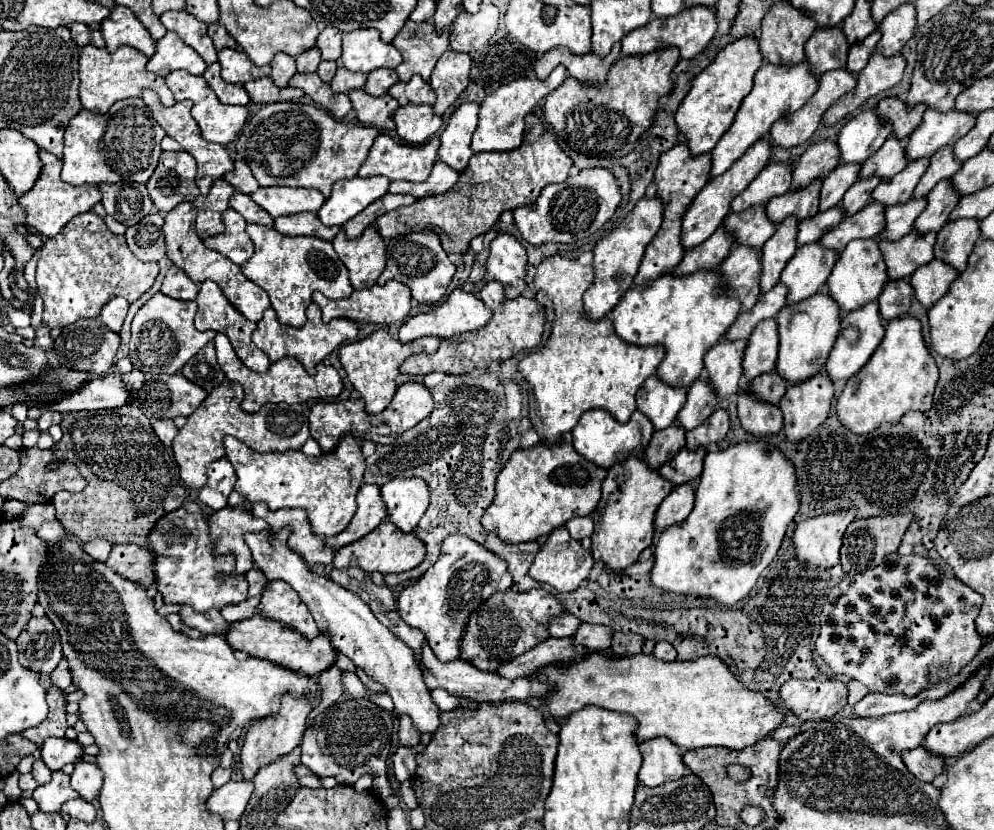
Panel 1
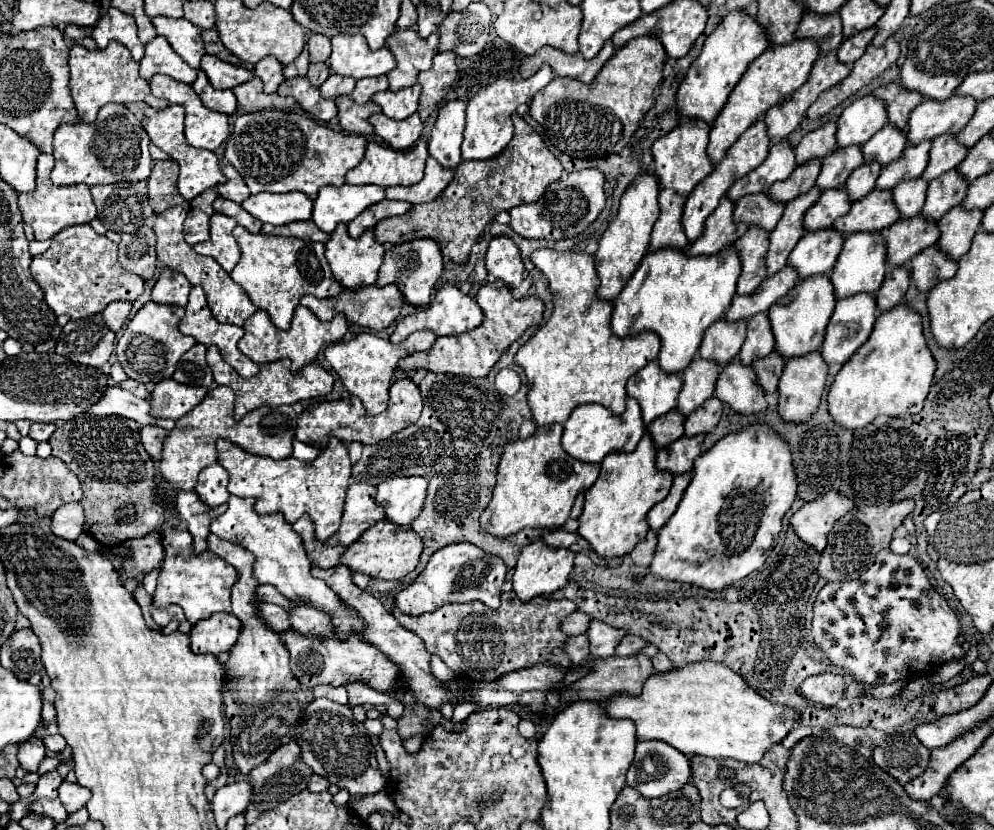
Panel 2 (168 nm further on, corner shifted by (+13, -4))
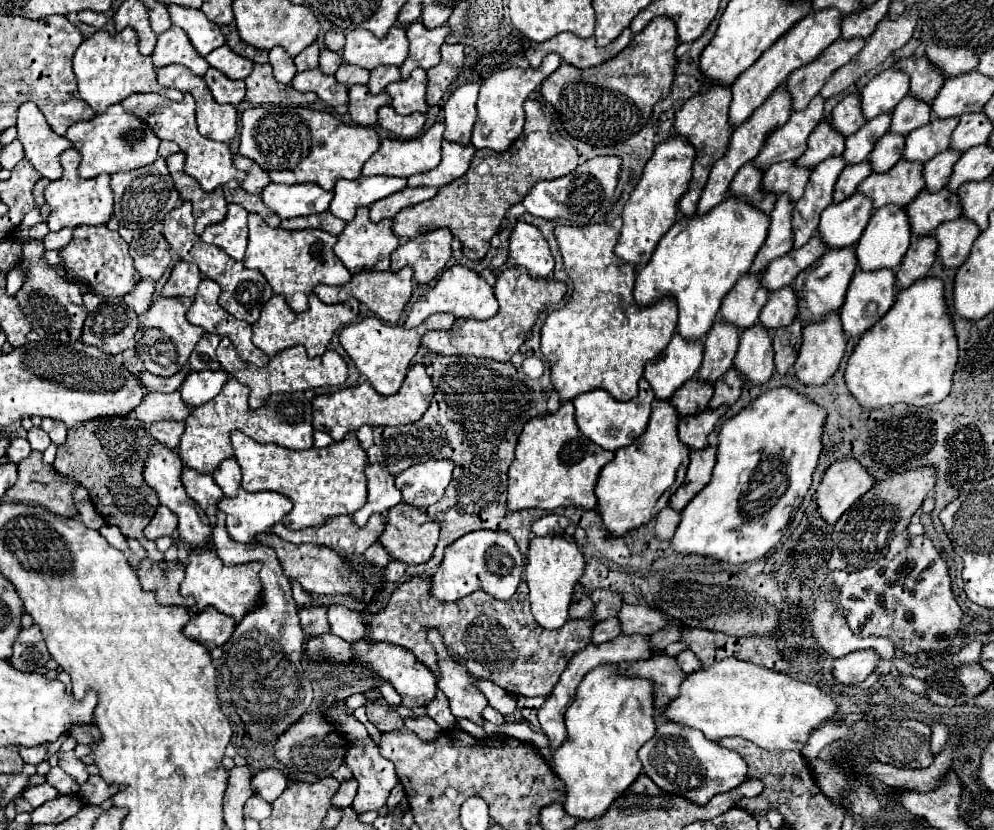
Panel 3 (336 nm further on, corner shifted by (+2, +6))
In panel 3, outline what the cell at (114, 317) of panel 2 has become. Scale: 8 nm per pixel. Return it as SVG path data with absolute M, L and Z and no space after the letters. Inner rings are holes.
M141 280L133 292L129 292L129 294L123 296L123 300L125 300L125 304L129 304L137 314L143 314L143 312L151 306L153 290L155 290L155 284L153 284L153 282Z

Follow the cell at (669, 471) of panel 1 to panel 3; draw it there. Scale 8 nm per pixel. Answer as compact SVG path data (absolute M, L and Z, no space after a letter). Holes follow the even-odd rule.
M725 406L717 410L705 410L697 416L685 416L679 420L679 440L691 450L703 450L709 446L707 436L713 432L717 420L725 414Z

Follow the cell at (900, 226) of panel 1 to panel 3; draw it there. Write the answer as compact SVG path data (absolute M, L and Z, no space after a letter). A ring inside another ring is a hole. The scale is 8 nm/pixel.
M941 152L937 154L933 160L929 160L929 164L923 166L923 180L925 180L925 190L927 192L937 192L943 190L947 186L947 180L953 172L955 162L959 160L961 152Z

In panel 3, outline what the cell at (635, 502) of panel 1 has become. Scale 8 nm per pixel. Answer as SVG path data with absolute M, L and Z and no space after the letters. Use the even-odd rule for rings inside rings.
M655 400L649 426L641 440L619 448L613 462L601 470L595 488L599 502L597 510L605 528L613 532L613 536L625 536L625 532L653 520L667 506L671 494L675 494L683 484L689 464L689 448L677 438L677 422L679 416L671 404Z

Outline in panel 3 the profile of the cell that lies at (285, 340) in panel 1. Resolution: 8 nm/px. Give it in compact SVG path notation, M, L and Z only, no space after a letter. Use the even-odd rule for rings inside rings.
M311 294L309 296L309 310L303 314L295 314L287 306L283 296L273 296L265 304L259 320L253 324L253 344L259 350L263 350L267 356L275 356L281 350L287 350L291 346L301 344L301 346L305 346L307 356L315 358L327 350L327 346L329 346L329 342L337 330L341 330L341 328L345 328L357 320L357 314L359 314L359 302L355 298L349 298L347 302L329 306L329 304L321 302L315 294Z

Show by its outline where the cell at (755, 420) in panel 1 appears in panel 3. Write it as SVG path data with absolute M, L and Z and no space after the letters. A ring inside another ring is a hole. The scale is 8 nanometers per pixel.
M753 326L741 332L733 368L737 368L737 372L753 384L767 384L775 370L771 342L771 334L763 326Z

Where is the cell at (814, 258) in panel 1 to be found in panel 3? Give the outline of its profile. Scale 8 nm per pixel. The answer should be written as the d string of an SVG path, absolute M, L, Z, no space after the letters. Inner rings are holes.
M855 192L851 198L839 204L831 204L823 210L821 222L817 228L819 238L829 250L855 246L871 214L873 214L871 200Z

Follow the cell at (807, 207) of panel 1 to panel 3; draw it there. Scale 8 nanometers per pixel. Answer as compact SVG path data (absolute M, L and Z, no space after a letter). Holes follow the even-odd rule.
M823 120L809 136L809 148L805 150L805 154L801 156L801 160L797 160L795 164L799 168L807 168L813 170L817 164L821 164L827 158L833 156L841 156L845 148L845 138L841 134L837 134L827 120Z

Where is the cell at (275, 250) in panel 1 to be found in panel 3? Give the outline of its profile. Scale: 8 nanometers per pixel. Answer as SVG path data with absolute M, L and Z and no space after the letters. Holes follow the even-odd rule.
M249 214L249 242L243 264L247 268L257 268L267 278L273 292L285 296L289 308L299 314L307 310L307 296L313 292L317 284L343 286L351 280L347 268L333 254L335 240L337 236L327 234L323 230L291 232L283 228L269 228L259 214Z

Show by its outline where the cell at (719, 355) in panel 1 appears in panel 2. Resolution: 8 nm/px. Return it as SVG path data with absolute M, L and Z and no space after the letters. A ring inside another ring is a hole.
M720 318L710 326L704 334L700 356L716 360L720 366L726 366L730 360L734 360L744 344L746 338L746 320L742 322L726 322Z

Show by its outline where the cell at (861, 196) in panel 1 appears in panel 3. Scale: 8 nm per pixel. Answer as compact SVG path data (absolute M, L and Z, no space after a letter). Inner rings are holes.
M887 132L873 148L873 152L869 154L869 164L871 170L877 174L887 172L889 168L893 168L899 160L901 160L901 152L905 146L905 138L899 134L891 134Z

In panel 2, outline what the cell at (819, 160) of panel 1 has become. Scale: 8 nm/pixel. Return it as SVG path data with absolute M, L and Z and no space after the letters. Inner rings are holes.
M828 122L818 130L808 132L800 144L796 146L796 164L804 164L812 158L824 158L826 154L834 152L836 144L836 122Z

